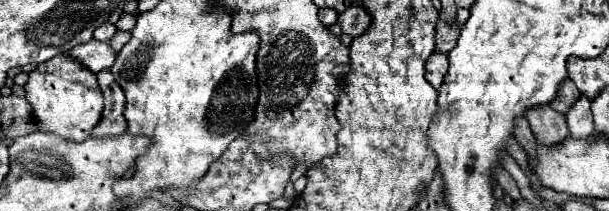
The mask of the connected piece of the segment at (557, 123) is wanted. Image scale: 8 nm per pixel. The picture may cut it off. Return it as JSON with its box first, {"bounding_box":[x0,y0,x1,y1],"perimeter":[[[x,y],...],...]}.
{"bounding_box":[525,105,569,147],"perimeter":[[[549,105],[537,107],[537,111],[529,111],[525,115],[535,139],[545,147],[555,147],[569,137],[565,115],[553,111]]]}

